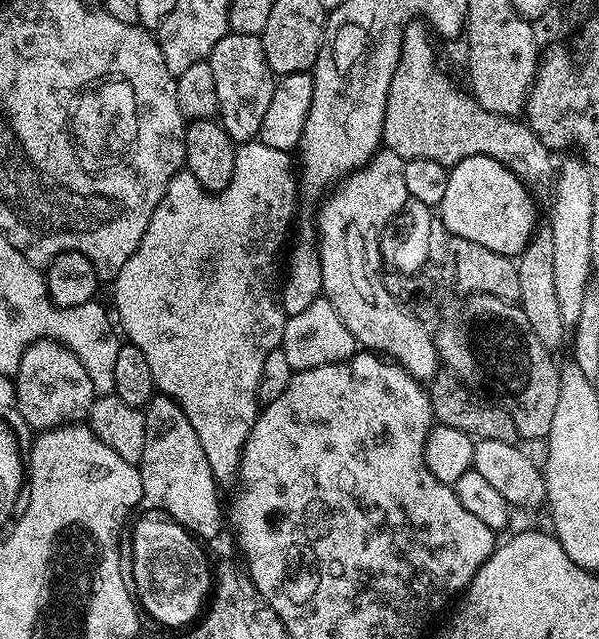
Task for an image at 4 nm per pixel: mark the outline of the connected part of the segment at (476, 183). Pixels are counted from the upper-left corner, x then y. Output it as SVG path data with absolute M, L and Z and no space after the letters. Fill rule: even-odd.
M486 155L467 157L449 171L439 218L450 236L475 241L475 245L483 245L500 255L520 256L538 230L537 207L525 187L528 187L526 180L499 160Z

